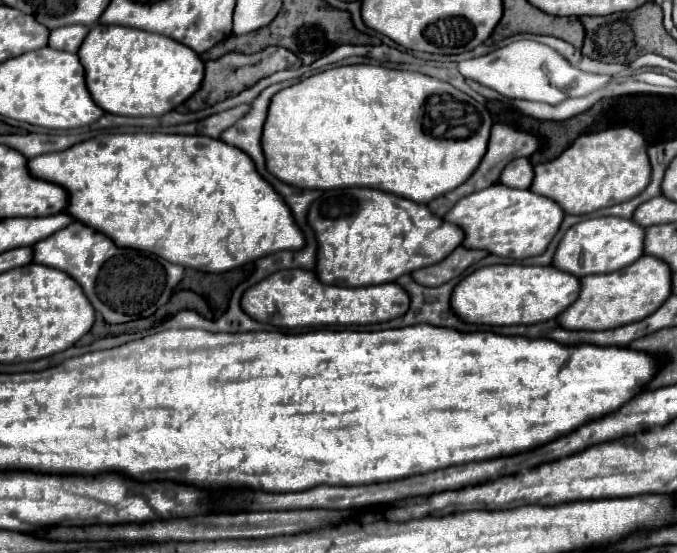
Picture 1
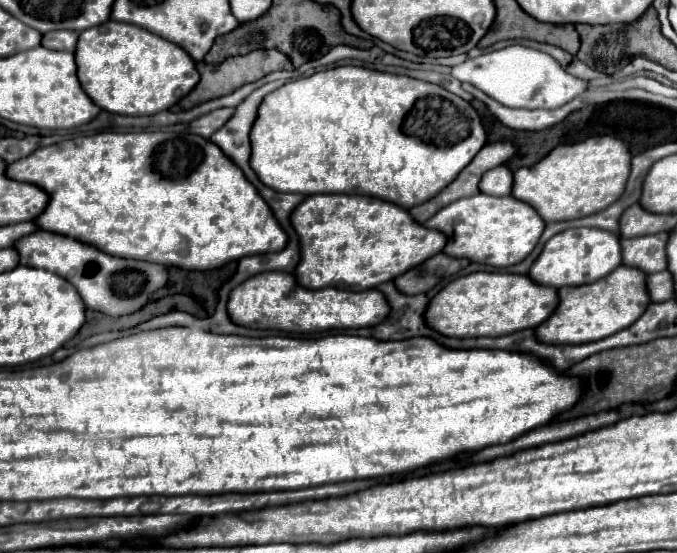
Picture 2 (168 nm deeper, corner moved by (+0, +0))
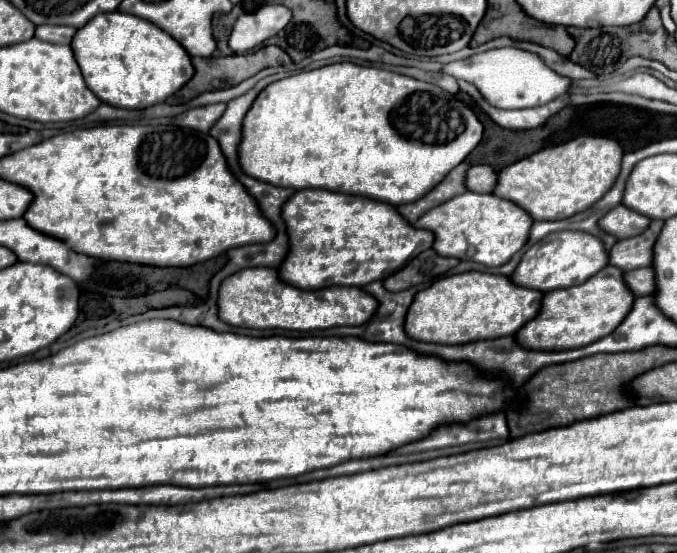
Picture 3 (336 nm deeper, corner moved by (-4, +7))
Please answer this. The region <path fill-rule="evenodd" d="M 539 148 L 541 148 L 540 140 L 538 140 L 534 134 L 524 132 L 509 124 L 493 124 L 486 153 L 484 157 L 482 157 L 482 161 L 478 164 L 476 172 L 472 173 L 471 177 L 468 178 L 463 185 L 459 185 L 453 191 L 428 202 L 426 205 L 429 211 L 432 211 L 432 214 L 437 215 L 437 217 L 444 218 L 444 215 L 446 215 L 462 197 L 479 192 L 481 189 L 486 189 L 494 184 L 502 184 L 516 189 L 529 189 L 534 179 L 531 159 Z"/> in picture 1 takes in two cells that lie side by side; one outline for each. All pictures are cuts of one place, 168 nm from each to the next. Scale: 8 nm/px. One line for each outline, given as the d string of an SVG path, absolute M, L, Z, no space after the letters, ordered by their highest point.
M493 124L486 153L484 157L482 157L482 161L478 164L476 172L472 173L471 177L468 178L463 185L459 185L453 191L428 202L426 205L429 211L432 211L432 214L437 215L437 217L444 218L444 215L446 215L462 197L479 192L481 189L491 187L491 185L498 184L500 174L503 173L505 165L510 163L510 161L521 157L532 159L533 154L536 153L539 148L541 148L540 140L538 140L534 134L524 132L509 124Z
M521 157L505 165L503 173L500 174L498 184L516 189L529 189L533 179L534 170L531 159Z

